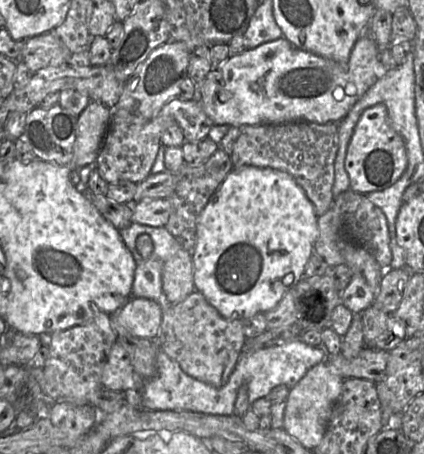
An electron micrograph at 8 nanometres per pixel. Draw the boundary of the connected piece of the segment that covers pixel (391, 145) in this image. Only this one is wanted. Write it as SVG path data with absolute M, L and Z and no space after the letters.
M384 103L363 111L349 141L345 162L350 189L360 194L380 191L394 184L407 167L407 152L403 138L392 127Z

